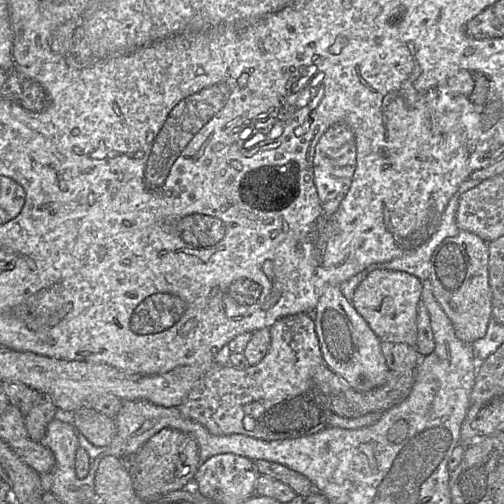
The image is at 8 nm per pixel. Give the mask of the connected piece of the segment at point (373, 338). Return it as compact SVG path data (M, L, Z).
M339 286L326 287L312 316L326 366L350 387L359 391L370 391L386 383L391 370L382 354L381 340L352 303L344 297Z

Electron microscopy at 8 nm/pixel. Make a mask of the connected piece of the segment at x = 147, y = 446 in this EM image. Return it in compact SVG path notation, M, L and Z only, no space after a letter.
M165 428L152 436L134 455L130 467L132 485L138 498L146 503L188 488L193 483L199 465L199 445L196 439L182 431Z

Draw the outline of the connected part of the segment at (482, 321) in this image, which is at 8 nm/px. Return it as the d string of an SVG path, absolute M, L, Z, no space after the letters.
M460 231L456 236L443 240L430 259L429 280L435 299L451 321L455 335L465 343L472 343L486 335L492 317L492 292L488 277L488 244L469 231Z

